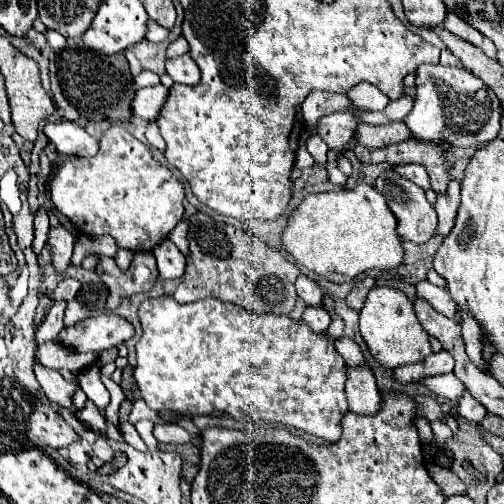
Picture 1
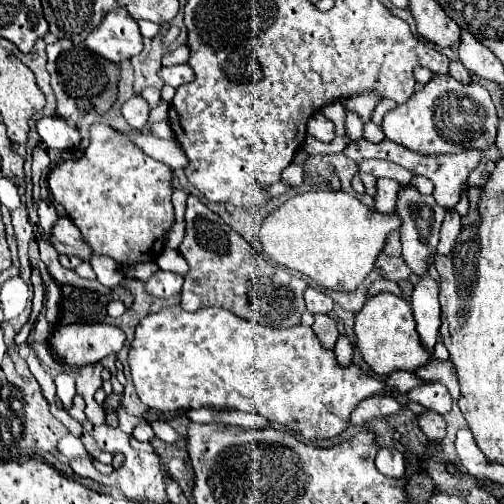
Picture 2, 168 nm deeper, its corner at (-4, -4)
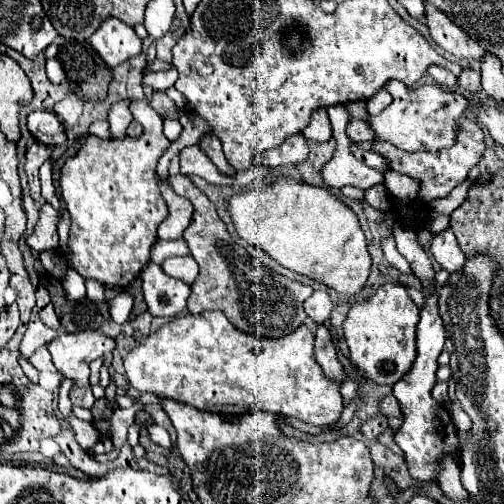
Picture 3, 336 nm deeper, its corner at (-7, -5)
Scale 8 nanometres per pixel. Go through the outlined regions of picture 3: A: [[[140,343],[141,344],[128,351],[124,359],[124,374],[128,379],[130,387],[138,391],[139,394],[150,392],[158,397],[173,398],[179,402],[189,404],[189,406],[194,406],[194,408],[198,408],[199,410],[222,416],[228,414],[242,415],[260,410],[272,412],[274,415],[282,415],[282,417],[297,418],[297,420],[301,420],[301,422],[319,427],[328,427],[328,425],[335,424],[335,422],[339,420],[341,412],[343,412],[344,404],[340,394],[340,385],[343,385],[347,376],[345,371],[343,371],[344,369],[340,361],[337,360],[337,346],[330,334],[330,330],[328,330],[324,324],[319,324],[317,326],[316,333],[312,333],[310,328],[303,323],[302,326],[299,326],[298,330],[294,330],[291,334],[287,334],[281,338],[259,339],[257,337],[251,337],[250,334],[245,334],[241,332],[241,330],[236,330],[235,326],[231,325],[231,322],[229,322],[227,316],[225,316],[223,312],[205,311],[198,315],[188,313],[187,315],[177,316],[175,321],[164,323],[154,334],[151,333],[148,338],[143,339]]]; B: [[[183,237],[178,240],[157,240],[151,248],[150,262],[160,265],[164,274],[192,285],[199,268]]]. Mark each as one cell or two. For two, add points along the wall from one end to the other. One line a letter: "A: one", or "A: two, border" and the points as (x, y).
A: two, border (314, 333), (313, 356), (316, 363), (327, 377), (340, 384)
B: two, border (189, 255), (171, 255), (166, 257), (160, 265)

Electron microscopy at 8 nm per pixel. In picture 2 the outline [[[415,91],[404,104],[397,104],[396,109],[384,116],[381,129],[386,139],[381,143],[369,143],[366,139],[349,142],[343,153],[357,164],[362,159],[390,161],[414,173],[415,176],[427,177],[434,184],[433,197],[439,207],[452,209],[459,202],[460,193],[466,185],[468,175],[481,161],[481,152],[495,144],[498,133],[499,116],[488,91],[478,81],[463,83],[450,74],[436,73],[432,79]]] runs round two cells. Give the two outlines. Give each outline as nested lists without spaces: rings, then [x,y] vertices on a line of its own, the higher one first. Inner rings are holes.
[[[436,73],[404,104],[384,116],[384,136],[419,153],[458,154],[488,149],[495,144],[499,116],[488,91],[478,81],[463,83],[450,74]]]
[[[360,139],[360,141],[349,142],[349,145],[344,148],[343,153],[348,159],[352,159],[357,164],[362,159],[377,159],[390,161],[396,163],[396,165],[404,167],[414,173],[415,176],[427,177],[434,184],[433,197],[436,200],[436,204],[439,207],[445,207],[445,209],[452,209],[456,203],[459,202],[460,193],[466,185],[468,175],[476,168],[481,161],[480,150],[468,150],[458,154],[442,154],[442,153],[419,153],[404,148],[404,145],[399,145],[394,141],[385,139],[381,143],[369,143],[366,139]]]

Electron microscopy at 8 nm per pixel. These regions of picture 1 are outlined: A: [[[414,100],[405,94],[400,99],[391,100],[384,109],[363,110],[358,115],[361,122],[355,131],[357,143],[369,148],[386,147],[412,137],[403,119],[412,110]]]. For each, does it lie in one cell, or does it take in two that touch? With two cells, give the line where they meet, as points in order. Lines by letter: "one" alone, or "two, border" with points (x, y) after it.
A: two, border (402, 122), (392, 121), (382, 125), (361, 123)

